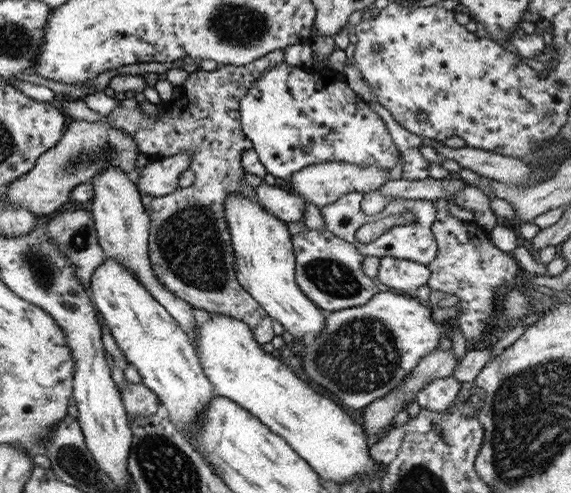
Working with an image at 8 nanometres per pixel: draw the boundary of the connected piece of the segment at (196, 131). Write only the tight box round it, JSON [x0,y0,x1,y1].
[57,50,284,345]

